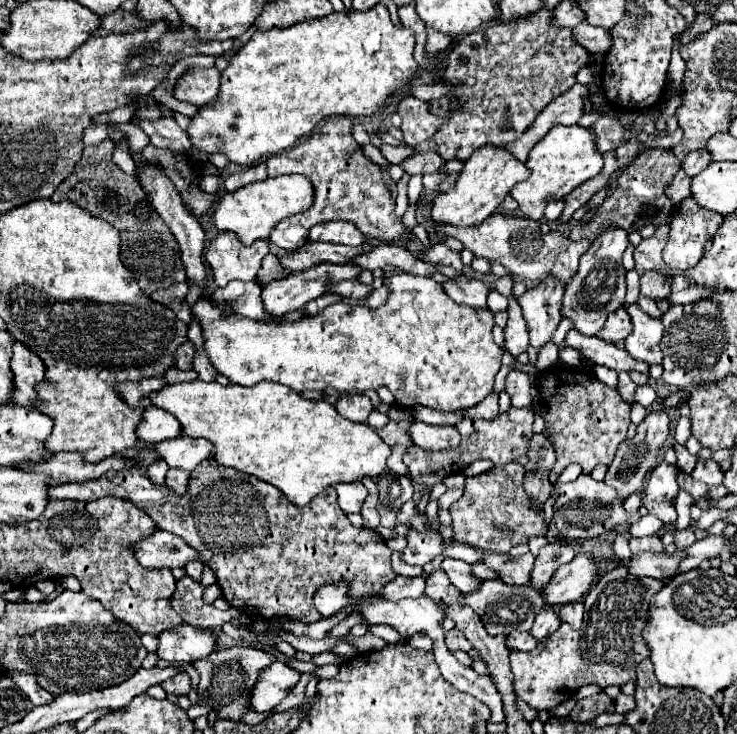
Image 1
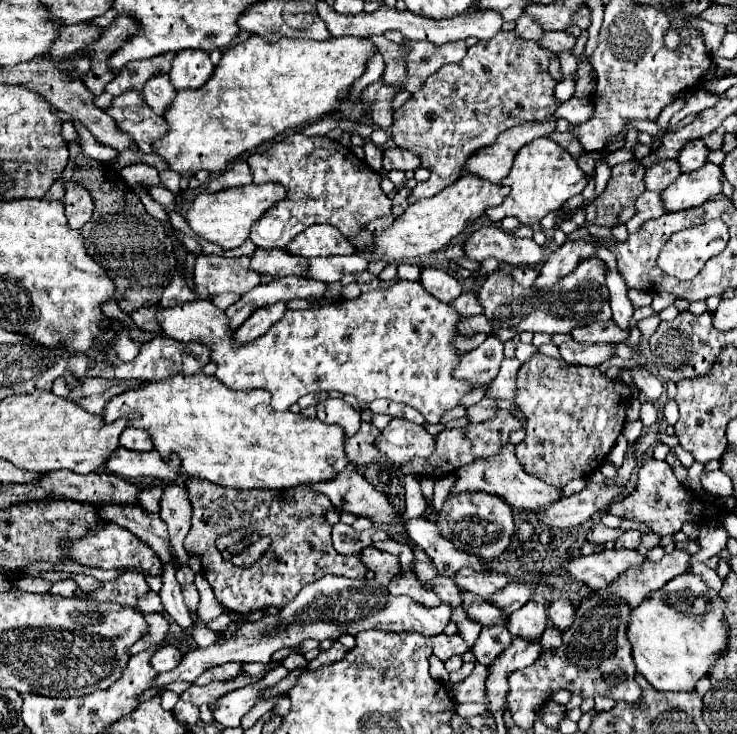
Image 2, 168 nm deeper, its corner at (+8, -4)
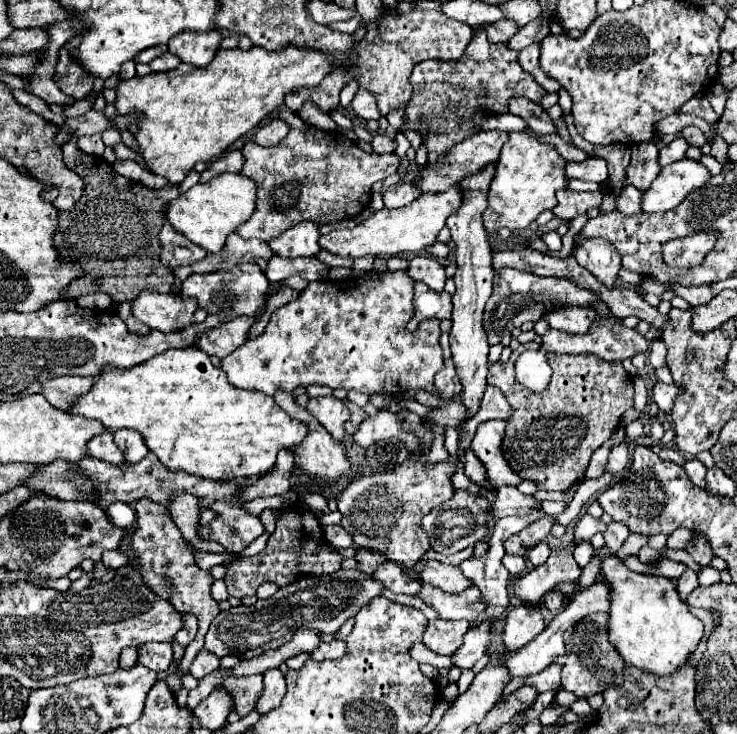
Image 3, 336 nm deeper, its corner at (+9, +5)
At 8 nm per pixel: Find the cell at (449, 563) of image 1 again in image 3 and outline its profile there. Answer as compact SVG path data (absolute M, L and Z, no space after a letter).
M449 455L447 461L439 463L407 461L391 471L359 475L349 481L337 499L337 509L343 515L341 527L353 535L353 543L357 547L373 553L385 553L389 561L413 567L431 549L427 533L421 531L421 517L441 501L453 497L455 489L451 477L455 471L457 457Z

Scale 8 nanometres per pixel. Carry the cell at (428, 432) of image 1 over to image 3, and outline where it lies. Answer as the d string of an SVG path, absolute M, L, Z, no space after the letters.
M381 409L377 415L367 417L359 425L359 429L353 435L353 443L357 443L359 447L369 447L371 443L387 441L387 439L393 439L393 437L401 439L409 449L419 447L419 441L415 439L415 435L401 431L401 417Z

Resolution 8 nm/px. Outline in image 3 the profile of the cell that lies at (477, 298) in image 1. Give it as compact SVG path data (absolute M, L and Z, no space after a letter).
M413 257L407 267L409 277L425 283L433 291L443 291L445 285L445 269L435 261L435 257Z

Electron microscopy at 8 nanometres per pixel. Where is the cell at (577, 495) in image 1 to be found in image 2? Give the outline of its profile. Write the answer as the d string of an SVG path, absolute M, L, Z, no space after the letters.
M514 444L506 446L506 450L502 452L502 458L498 458L498 462L472 462L470 466L462 466L462 470L458 470L458 480L452 486L452 494L460 494L466 490L486 490L490 494L498 494L500 498L506 498L506 502L512 508L518 508L518 510L546 508L562 498L562 488L548 486L542 480L538 480L522 470L522 464L518 462L518 458L514 454Z

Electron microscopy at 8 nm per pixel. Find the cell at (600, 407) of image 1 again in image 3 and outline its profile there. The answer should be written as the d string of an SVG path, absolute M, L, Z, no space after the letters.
M535 343L519 345L517 351L511 353L507 363L491 363L487 383L495 385L511 405L511 415L507 419L505 437L501 443L503 455L509 467L523 479L537 483L539 489L547 491L565 491L577 479L585 477L585 469L591 461L591 455L613 435L613 431L621 423L621 415L633 407L633 383L619 361L601 361L595 355L579 353L579 355L559 355L547 353L549 365L553 369L553 379L543 393L531 393L515 379L515 359L523 353L523 349L539 347Z

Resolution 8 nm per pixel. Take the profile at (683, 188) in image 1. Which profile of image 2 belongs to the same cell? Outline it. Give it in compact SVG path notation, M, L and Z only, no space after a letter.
M646 190L646 192L642 192L636 198L636 216L626 224L626 228L628 228L630 234L634 234L634 230L640 230L640 226L646 220L658 218L662 214L666 214L666 208L664 208L664 202L662 202L662 194Z

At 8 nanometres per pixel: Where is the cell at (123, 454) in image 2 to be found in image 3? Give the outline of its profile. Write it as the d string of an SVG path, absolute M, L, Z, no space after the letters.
M101 433L95 435L89 443L87 443L87 455L105 463L121 463L121 453L117 453L117 445L113 445L113 435L111 433Z

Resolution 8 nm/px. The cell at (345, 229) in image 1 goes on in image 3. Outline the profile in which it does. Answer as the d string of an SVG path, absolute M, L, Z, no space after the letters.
M307 221L307 223L295 225L293 229L281 233L281 237L271 239L267 245L279 257L285 257L285 255L313 257L321 251L317 245L317 237L319 237L319 225Z

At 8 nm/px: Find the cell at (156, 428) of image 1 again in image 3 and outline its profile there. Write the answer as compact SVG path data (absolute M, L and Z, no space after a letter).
M129 429L117 431L113 435L113 439L115 439L115 445L121 449L127 465L133 465L133 463L141 461L149 453L149 449L145 449L145 443L141 441L139 433L131 433Z

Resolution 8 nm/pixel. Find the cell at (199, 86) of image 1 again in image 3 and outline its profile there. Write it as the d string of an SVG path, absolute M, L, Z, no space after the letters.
M213 29L211 33L179 33L177 37L173 37L173 41L167 43L167 49L181 61L203 67L209 65L209 61L219 51L221 39L223 33L217 29Z

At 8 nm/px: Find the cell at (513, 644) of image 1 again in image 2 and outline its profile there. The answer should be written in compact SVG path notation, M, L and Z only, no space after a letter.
M486 626L480 632L480 638L476 640L476 646L472 654L476 660L484 666L490 666L512 642L512 634L506 630L506 626Z

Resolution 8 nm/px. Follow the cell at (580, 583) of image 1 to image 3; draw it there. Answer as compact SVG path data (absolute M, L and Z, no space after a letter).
M517 605L507 613L503 643L507 651L517 651L533 641L541 629L545 629L545 621L539 609L525 609L525 605Z

